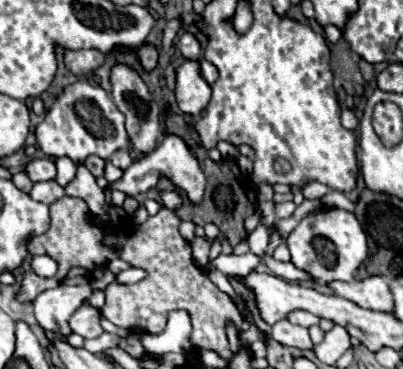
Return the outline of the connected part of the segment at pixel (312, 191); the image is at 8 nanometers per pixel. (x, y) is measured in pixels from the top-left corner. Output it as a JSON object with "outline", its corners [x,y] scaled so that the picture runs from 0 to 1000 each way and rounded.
{"outline":[[[764,493],[754,509],[749,509],[749,526],[754,526],[754,537],[764,537],[764,542],[794,542],[799,531],[809,531],[814,526],[814,504],[804,504],[804,499],[794,499],[794,493]]]}

